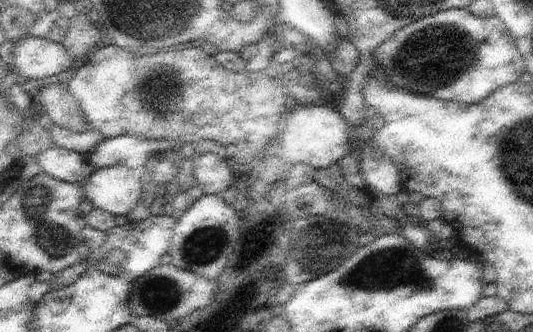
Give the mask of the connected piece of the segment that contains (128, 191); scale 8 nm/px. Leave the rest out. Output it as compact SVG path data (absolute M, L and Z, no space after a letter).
M124 166L105 167L95 171L82 187L93 208L107 211L115 217L127 217L143 193L139 172Z

